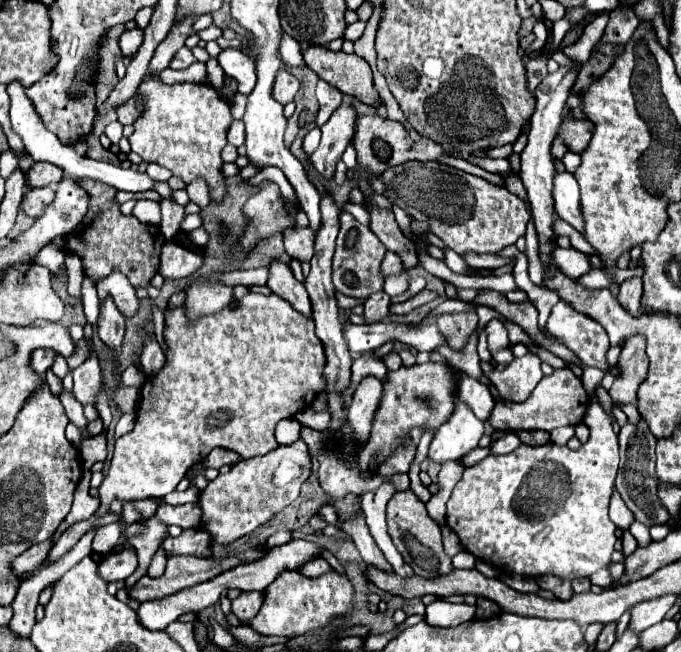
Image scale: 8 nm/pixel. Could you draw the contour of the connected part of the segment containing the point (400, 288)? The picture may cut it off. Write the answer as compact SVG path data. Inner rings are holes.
M402 270L398 276L386 276L386 282L384 282L384 292L388 296L398 296L402 294L410 284L410 276L408 276L408 270Z

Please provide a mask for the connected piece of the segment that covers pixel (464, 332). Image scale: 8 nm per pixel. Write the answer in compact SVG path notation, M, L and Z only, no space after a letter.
M474 310L456 312L456 314L440 314L437 317L437 326L448 338L448 346L452 346L454 350L460 350L468 342L468 336L478 326L478 316Z

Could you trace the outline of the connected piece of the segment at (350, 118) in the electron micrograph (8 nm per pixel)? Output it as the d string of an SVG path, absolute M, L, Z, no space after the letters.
M344 98L342 106L334 110L330 120L320 128L322 142L310 156L310 162L326 180L334 176L336 164L350 144L350 136L354 136L354 112L350 98Z

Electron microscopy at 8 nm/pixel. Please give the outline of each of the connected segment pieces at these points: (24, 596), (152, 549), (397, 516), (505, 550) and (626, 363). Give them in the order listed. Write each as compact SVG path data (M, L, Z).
M88 532L86 536L82 536L82 540L78 540L78 544L66 552L62 558L58 558L52 564L42 566L38 572L34 572L30 578L26 578L20 584L20 590L12 602L14 608L14 616L10 620L10 626L20 634L20 636L28 636L32 632L34 626L34 612L38 606L38 594L54 584L66 570L70 570L74 564L78 564L78 560L82 560L84 556L88 556L92 552L90 544L92 544L94 532Z
M152 516L150 520L138 522L134 526L128 526L120 538L120 544L124 544L124 540L134 546L136 554L138 554L138 568L126 580L126 588L132 587L142 576L147 574L148 564L152 560L152 556L156 554L156 550L162 546L162 542L168 538L168 524L160 522L156 516Z
M412 490L396 492L388 504L388 516L386 518L388 518L388 532L392 536L392 542L396 544L398 552L404 556L404 560L408 564L412 564L412 568L418 576L432 578L434 574L426 572L424 568L420 568L412 562L412 556L410 556L408 546L404 542L406 536L414 536L420 544L428 546L430 550L444 552L440 526L428 516L426 506L414 496Z
M598 402L590 404L583 422L590 430L590 436L578 450L556 446L554 442L544 446L522 444L506 456L486 456L476 466L464 470L464 486L454 486L446 514L448 526L458 534L464 550L492 562L500 572L530 578L542 574L554 574L568 580L588 578L610 564L616 544L616 526L608 516L608 504L618 474L618 440L610 416Z
M632 336L622 346L622 354L618 360L620 374L614 380L610 390L612 400L616 402L636 402L636 390L646 378L648 372L648 356L646 356L646 340L644 336Z

